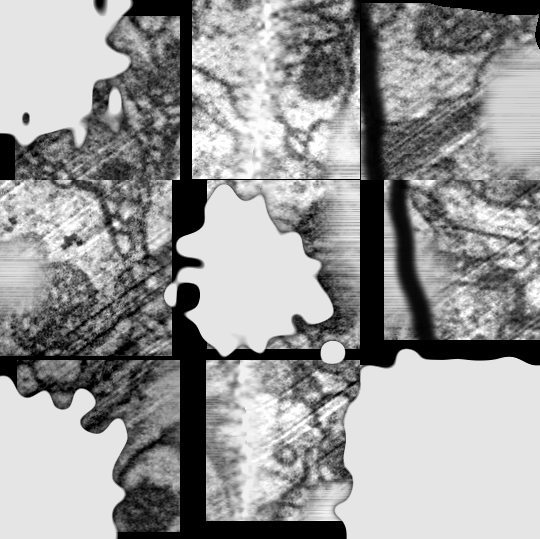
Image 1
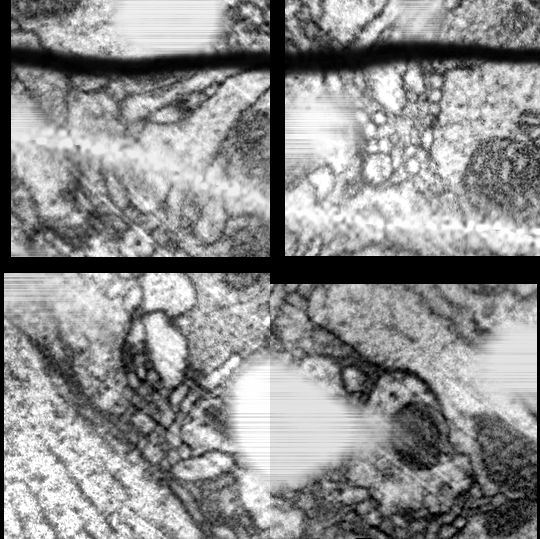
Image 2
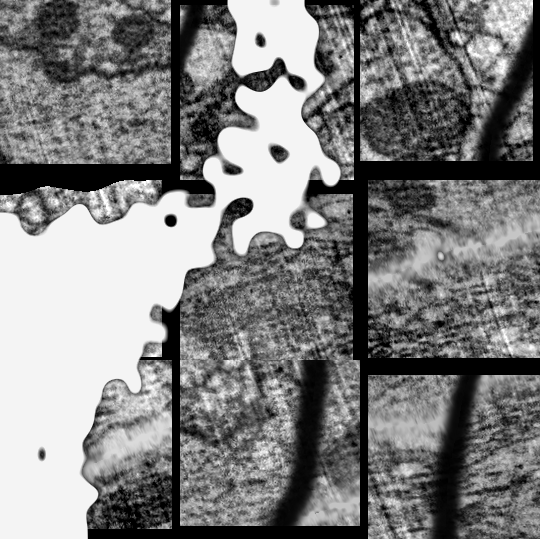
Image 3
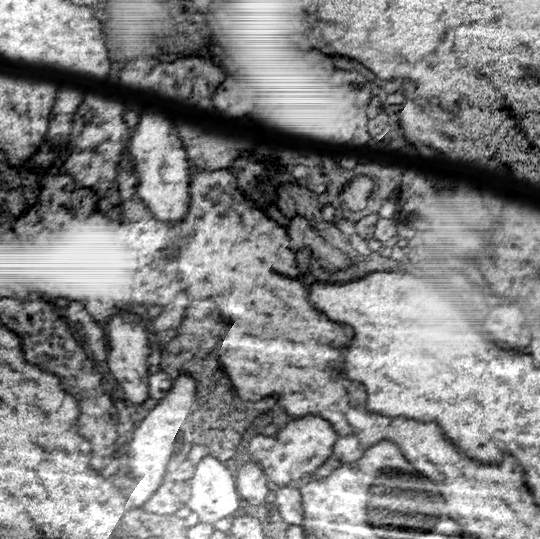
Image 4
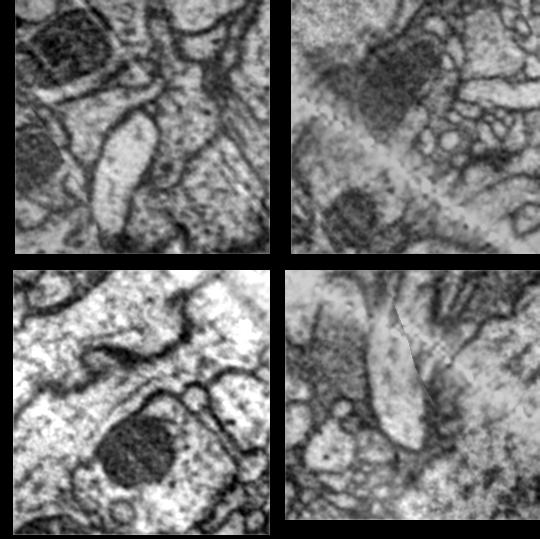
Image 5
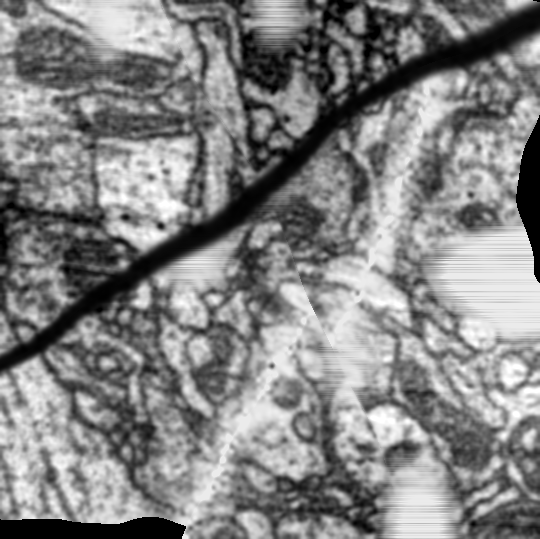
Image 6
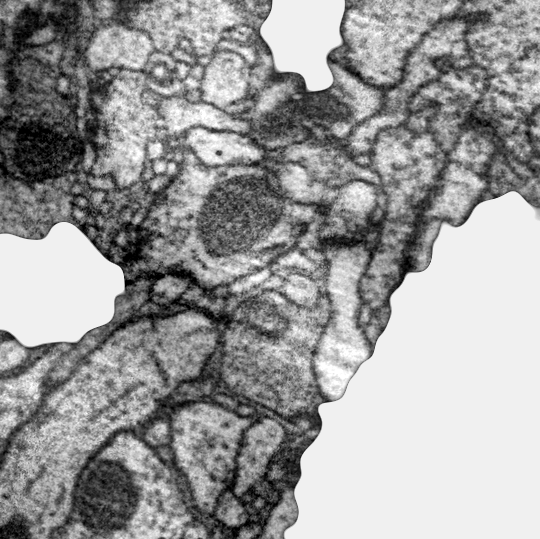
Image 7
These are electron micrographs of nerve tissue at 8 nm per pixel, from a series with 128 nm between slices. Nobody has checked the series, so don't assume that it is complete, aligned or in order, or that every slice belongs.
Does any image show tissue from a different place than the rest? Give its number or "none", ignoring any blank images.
3

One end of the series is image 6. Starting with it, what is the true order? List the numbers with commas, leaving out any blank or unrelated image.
6, 1, 2, 7, 5, 4

